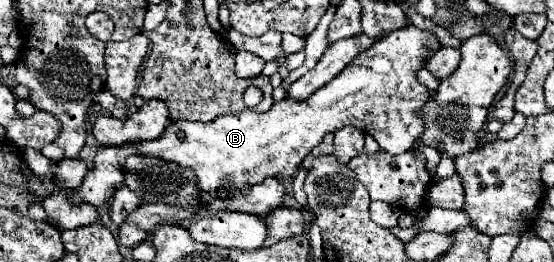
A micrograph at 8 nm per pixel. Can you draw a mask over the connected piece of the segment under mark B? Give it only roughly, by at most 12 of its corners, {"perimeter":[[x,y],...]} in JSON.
{"perimeter":[[434,33],[372,43],[306,101],[174,121],[102,147],[72,201],[108,203],[134,153],[196,185],[290,177],[326,133],[412,149]]}

